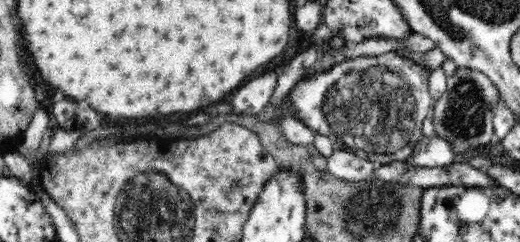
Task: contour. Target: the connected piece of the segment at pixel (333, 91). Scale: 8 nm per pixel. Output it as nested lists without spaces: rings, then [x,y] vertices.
[[[399,51],[359,55],[299,80],[279,108],[283,109],[283,119],[291,117],[329,138],[334,150],[353,153],[380,166],[405,162],[424,137],[422,122],[434,101],[428,83],[430,71]]]

